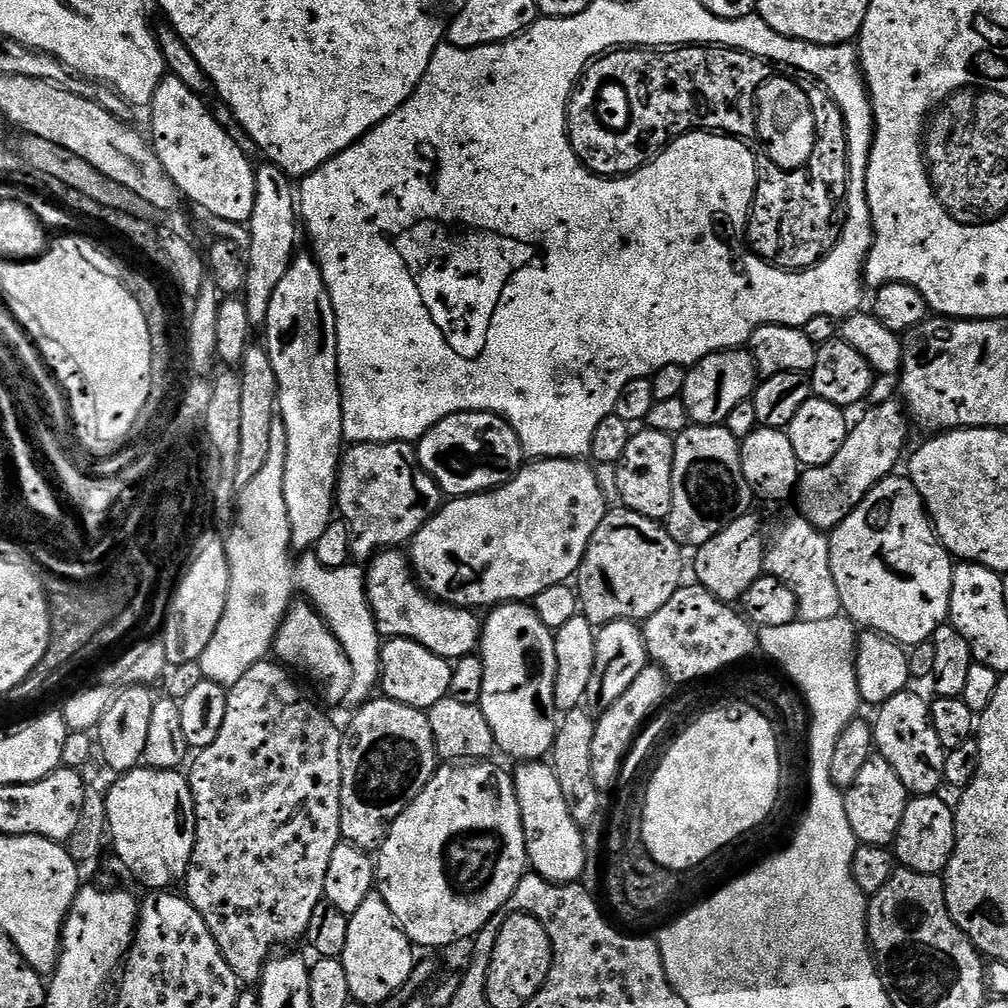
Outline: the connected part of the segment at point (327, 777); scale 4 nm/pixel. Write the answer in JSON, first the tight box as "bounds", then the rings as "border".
{"bounds":[182,658,342,986],"border":[[[268,658],[250,666],[228,688],[226,722],[218,738],[195,753],[186,772],[196,807],[196,845],[182,892],[210,926],[226,966],[244,986],[259,985],[279,944],[307,937],[314,906],[324,900],[330,857],[342,843],[342,732],[292,679],[287,667]]]}

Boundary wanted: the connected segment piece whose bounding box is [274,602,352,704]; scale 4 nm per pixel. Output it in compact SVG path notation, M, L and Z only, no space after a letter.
M296 602L289 608L283 622L280 623L280 629L276 631L274 656L293 673L301 672L302 675L309 676L324 691L324 696L330 703L340 704L349 699L352 690L350 658L346 658L338 638L311 603Z

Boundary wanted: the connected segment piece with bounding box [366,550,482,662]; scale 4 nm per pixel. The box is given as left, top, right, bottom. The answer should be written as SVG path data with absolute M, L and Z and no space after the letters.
M385 550L373 557L366 568L366 587L368 589L368 605L372 607L372 613L376 619L376 628L381 637L397 640L406 638L426 646L434 654L438 654L443 660L455 662L464 656L471 656L480 647L480 633L482 620L475 611L459 606L443 603L433 598L422 587L407 555L400 550Z

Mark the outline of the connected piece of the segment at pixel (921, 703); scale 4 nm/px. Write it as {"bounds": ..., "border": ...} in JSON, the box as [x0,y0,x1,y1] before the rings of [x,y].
{"bounds":[874,690,945,796],"border":[[[905,690],[894,694],[894,698],[890,698],[885,704],[879,705],[880,712],[874,719],[874,727],[876,730],[876,752],[882,758],[886,758],[886,762],[890,762],[890,766],[894,766],[894,774],[898,774],[898,778],[902,778],[902,786],[908,788],[909,793],[918,796],[930,796],[935,794],[940,784],[944,782],[944,758],[945,750],[942,742],[938,742],[938,733],[934,731],[932,725],[932,710],[929,701],[923,700],[918,693],[913,690]]]}

